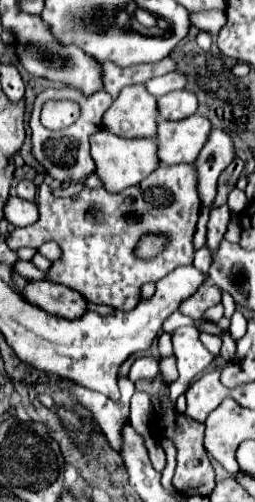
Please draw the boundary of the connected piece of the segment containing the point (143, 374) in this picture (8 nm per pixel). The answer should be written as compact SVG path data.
M137 357L129 371L129 377L133 377L135 381L137 379L153 379L153 375L157 375L157 371L159 371L159 363L155 357Z

